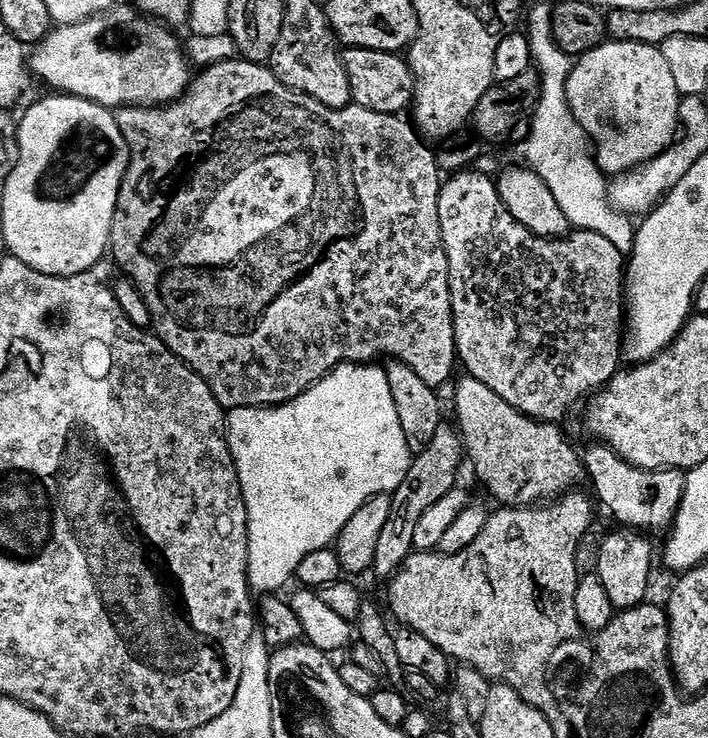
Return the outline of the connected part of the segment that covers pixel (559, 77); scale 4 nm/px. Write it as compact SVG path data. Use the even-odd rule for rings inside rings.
M540 4L529 14L526 35L535 71L540 73L540 102L536 105L532 126L523 145L527 167L536 172L546 186L550 186L550 194L554 194L558 206L562 206L562 214L566 214L573 229L602 234L602 238L610 238L620 252L631 253L636 241L636 228L629 217L608 203L605 173L596 165L590 141L568 105L568 76L572 73L574 60L554 42L552 8L549 5Z

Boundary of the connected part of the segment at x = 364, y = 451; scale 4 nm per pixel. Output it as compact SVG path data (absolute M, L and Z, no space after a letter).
M375 363L367 364L339 364L335 370L323 376L319 382L312 384L298 398L285 404L269 406L267 408L234 408L227 413L226 427L228 430L228 445L238 470L238 478L242 486L242 494L246 502L248 515L248 583L251 591L256 594L276 594L288 583L293 583L298 562L306 558L306 554L314 554L314 550L332 548L338 534L358 510L370 498L386 496L402 486L402 478L406 478L406 470L410 470L413 454L406 444L406 437L402 432L402 425L398 420L397 407L390 394L390 382L383 367L375 368Z

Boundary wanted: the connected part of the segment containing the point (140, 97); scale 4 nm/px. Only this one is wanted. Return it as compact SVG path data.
M120 2L116 7L108 8L82 22L53 27L48 37L31 49L31 75L49 84L52 87L49 89L57 93L86 98L113 110L125 106L159 106L179 100L194 79L193 69L185 55L185 45L167 24L144 15L139 8L128 4Z

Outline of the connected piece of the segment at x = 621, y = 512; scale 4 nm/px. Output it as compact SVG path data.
M596 442L593 445L588 453L583 453L584 471L590 484L592 480L595 499L604 503L605 510L620 523L617 525L628 530L671 529L684 497L685 473L674 468L662 468L659 472L635 468L607 444Z

